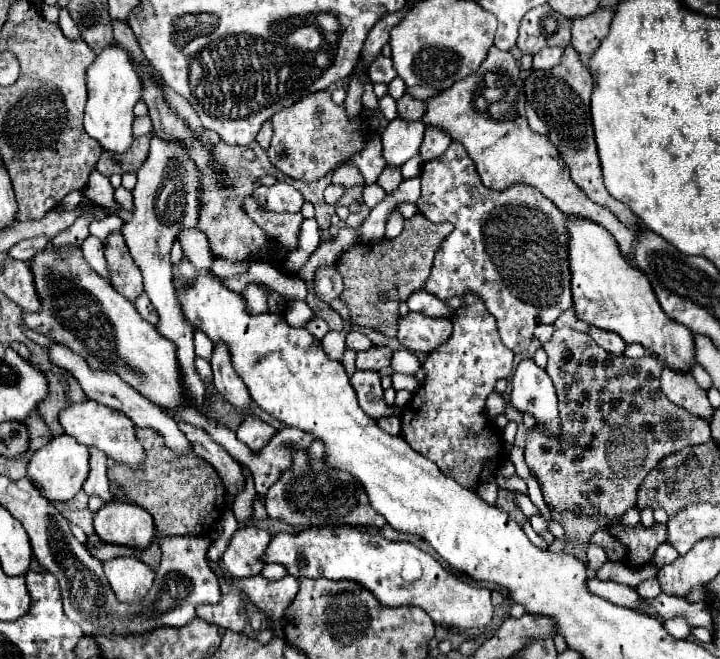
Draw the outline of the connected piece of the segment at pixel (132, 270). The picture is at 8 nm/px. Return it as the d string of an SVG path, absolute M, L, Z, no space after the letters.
M116 234L112 238L108 238L108 246L104 246L104 252L106 252L106 260L108 260L108 270L110 270L108 280L110 280L112 288L118 294L122 294L124 298L128 298L130 302L136 302L144 294L142 272L134 264L132 256L128 254L122 234L120 234L120 238L116 238Z

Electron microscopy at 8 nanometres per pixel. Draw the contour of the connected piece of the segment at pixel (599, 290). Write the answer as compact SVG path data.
M566 216L566 230L576 318L588 326L616 332L626 344L642 344L674 370L688 372L694 364L692 332L662 312L648 278L642 270L628 264L612 234L592 220L570 216Z

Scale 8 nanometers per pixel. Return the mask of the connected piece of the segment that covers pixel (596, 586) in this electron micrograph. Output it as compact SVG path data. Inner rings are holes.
M592 578L586 582L586 588L592 590L592 594L598 594L606 600L612 600L614 604L636 608L640 604L640 598L630 590L630 586L614 584L614 582L602 582L598 578Z

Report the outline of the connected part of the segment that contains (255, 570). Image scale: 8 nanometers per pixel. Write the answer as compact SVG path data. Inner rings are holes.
M238 528L232 536L222 562L234 578L256 576L264 568L264 554L270 542L270 534L258 528Z

